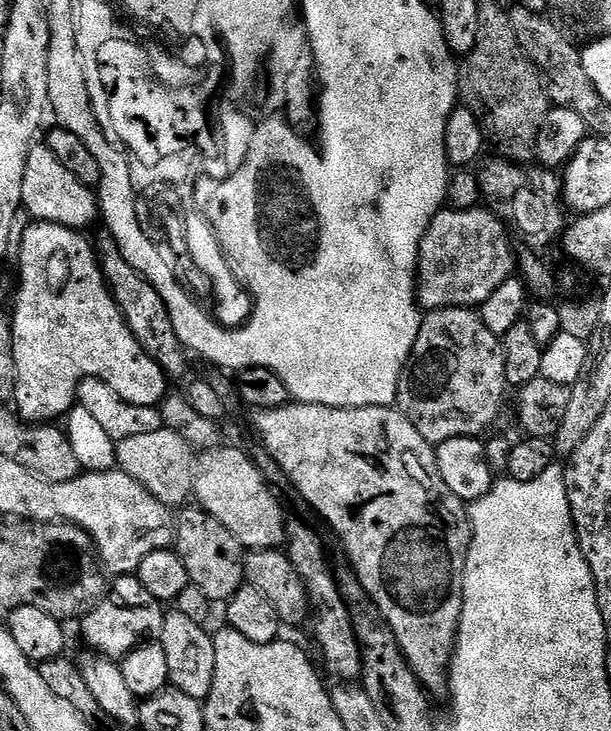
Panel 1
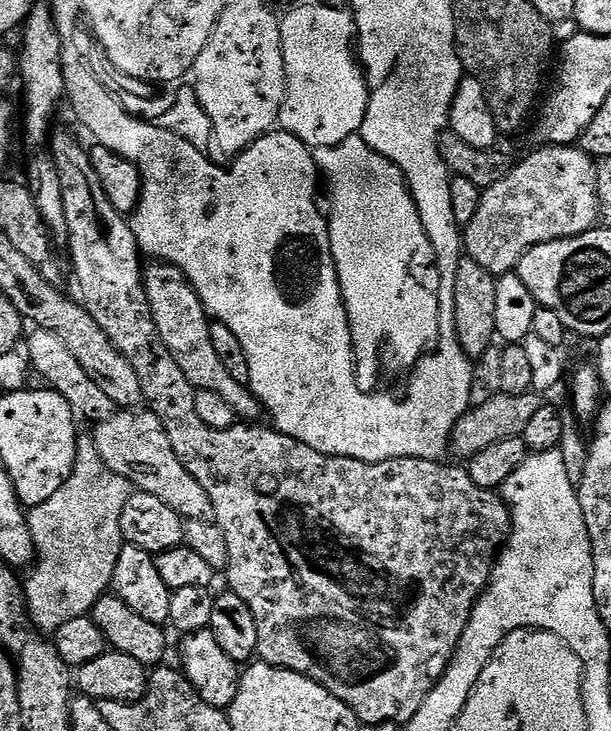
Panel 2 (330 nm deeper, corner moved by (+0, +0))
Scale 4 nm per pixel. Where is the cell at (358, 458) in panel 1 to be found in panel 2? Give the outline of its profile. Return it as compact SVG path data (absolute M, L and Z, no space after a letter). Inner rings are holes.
M152 262L149 265L144 268L146 298L160 341L166 346L166 350L170 350L174 362L178 362L178 370L186 374L193 388L214 390L214 394L219 394L241 421L258 419L262 416L260 399L248 385L234 382L234 378L230 378L230 373L226 371L226 366L222 366L218 354L214 354L214 346L210 342L210 317L195 288L171 264Z

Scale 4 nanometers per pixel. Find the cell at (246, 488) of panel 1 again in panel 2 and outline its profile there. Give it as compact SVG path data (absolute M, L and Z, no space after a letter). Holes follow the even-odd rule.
M117 411L115 416L95 425L94 439L102 462L106 462L114 474L122 474L122 478L131 482L133 489L162 498L166 506L173 508L185 520L213 519L212 503L206 490L202 490L190 470L178 462L178 454L174 454L174 446L170 446L170 438L153 412Z

